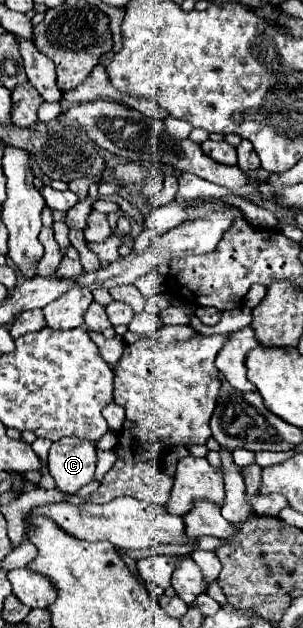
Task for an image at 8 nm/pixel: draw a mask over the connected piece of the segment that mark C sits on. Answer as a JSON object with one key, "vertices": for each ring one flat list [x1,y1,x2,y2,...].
{"vertices":[[61,438,49,450,49,474,61,492,77,492,95,478,95,444,79,438]]}

